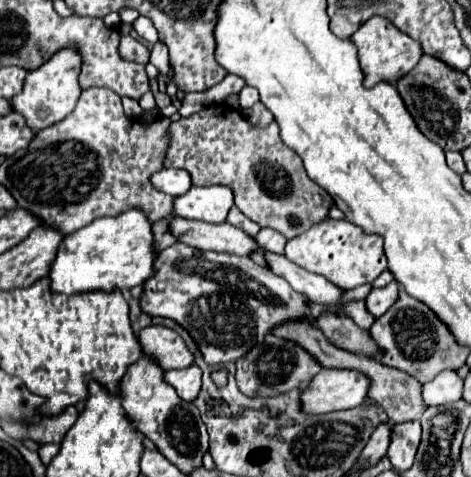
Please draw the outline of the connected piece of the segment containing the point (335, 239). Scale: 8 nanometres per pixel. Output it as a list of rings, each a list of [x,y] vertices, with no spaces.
[[[324,220],[322,224],[314,224],[308,232],[288,240],[284,248],[284,256],[292,260],[296,266],[320,274],[330,280],[334,286],[348,290],[360,284],[372,284],[386,270],[384,256],[384,240],[376,234],[362,234],[362,230],[348,220]]]

